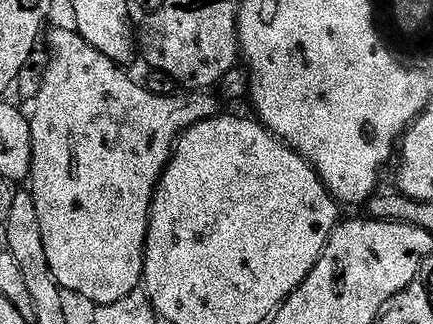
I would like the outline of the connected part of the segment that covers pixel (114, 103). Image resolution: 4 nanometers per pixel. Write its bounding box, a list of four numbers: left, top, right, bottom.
[28,27,220,307]

